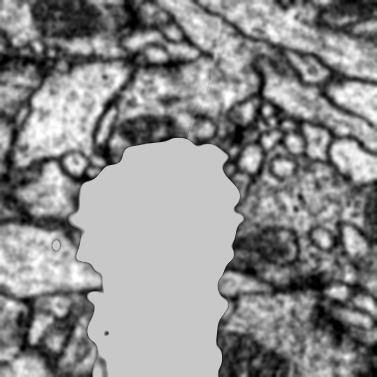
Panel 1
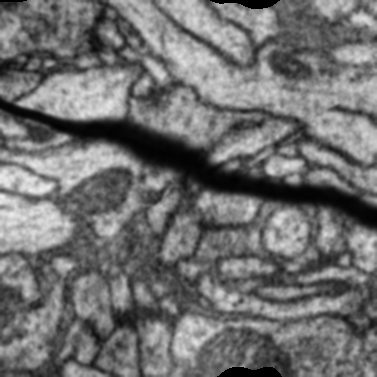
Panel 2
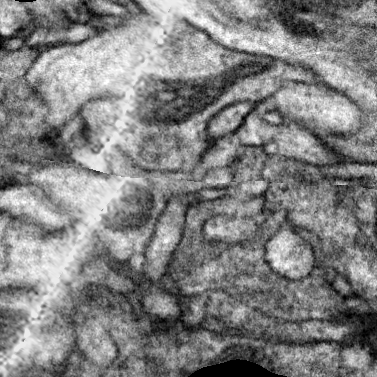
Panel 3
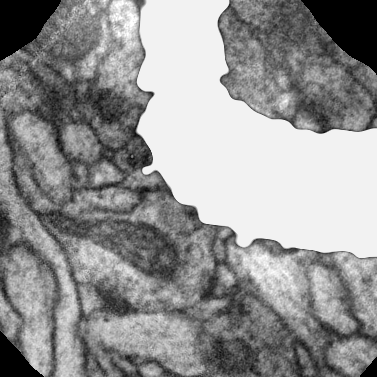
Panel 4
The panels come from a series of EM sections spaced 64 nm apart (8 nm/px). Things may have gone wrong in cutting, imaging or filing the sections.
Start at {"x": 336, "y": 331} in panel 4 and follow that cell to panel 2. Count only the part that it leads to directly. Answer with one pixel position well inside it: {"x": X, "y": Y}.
{"x": 13, "y": 179}

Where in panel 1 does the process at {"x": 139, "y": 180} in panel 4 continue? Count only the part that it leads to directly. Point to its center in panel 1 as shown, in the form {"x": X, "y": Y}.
{"x": 267, "y": 141}

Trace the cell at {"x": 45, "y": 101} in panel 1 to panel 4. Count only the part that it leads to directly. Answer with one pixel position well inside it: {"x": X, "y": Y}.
{"x": 170, "y": 340}

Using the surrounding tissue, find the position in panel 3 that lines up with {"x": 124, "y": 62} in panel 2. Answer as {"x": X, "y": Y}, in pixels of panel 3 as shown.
{"x": 124, "y": 30}

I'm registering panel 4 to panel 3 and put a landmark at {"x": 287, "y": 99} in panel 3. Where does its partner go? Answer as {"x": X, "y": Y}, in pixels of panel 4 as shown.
{"x": 54, "y": 174}

